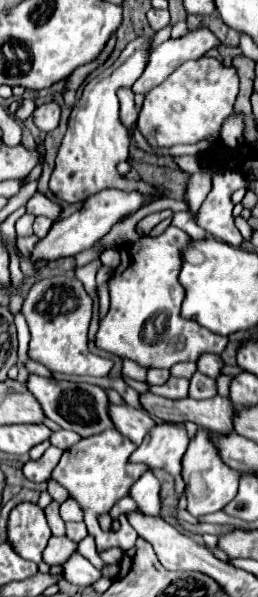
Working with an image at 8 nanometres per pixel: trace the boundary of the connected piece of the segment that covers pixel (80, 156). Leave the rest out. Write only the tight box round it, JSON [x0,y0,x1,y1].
[50,38,160,204]

